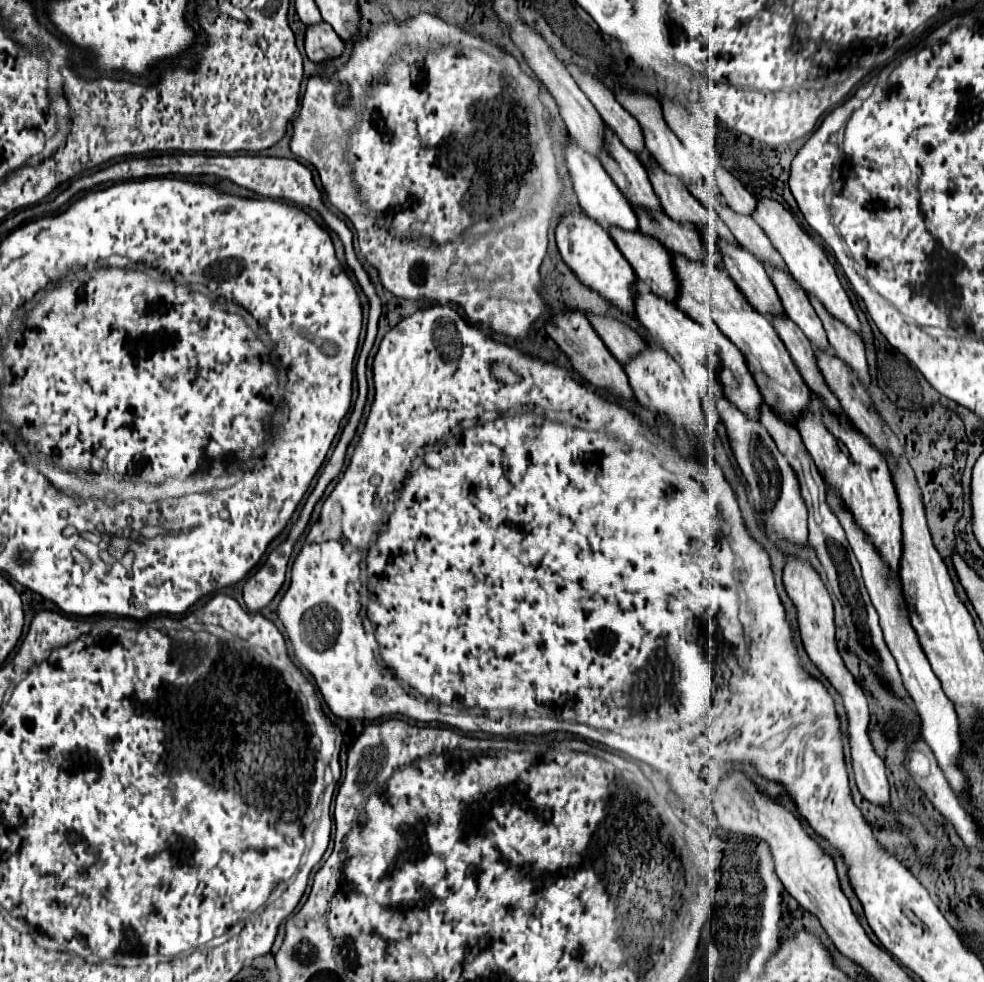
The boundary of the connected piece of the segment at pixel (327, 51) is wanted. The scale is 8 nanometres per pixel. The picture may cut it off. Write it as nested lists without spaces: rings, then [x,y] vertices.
[[[328,23],[308,25],[306,29],[306,55],[314,63],[324,63],[342,53],[344,43]]]

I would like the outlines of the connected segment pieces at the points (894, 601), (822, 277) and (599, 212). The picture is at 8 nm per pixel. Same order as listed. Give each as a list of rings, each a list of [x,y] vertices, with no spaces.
[[[826,485],[826,491],[828,491],[828,503],[832,507],[832,511],[836,513],[836,517],[840,519],[844,531],[846,531],[846,537],[854,549],[854,555],[856,559],[860,561],[860,567],[862,567],[862,577],[864,577],[864,583],[866,583],[866,589],[870,593],[870,599],[872,599],[872,605],[876,607],[878,615],[880,615],[880,627],[884,631],[884,641],[890,649],[890,653],[894,655],[896,663],[898,663],[898,669],[902,673],[902,681],[904,681],[904,687],[908,689],[908,693],[912,695],[912,699],[916,701],[916,709],[920,713],[920,719],[922,719],[922,735],[926,739],[926,743],[932,747],[934,755],[936,755],[936,761],[938,765],[942,767],[946,779],[950,781],[952,789],[956,791],[960,803],[964,805],[964,809],[968,811],[968,803],[964,799],[964,787],[966,787],[966,775],[964,771],[960,769],[958,765],[958,759],[960,759],[960,727],[958,727],[958,717],[956,717],[956,711],[954,711],[954,705],[950,703],[950,699],[944,695],[942,687],[940,687],[940,681],[938,677],[934,675],[920,643],[918,643],[918,635],[916,631],[912,629],[912,625],[908,625],[908,619],[904,615],[900,615],[900,601],[898,601],[898,587],[896,587],[896,581],[890,577],[890,571],[884,567],[880,555],[876,553],[876,549],[872,549],[872,543],[868,539],[864,539],[864,533],[856,527],[856,523],[852,521],[852,515],[848,511],[842,509],[840,501],[834,499],[830,487]]]
[[[760,199],[756,213],[754,213],[756,223],[760,223],[760,227],[764,229],[764,233],[768,235],[768,239],[772,241],[772,245],[776,247],[776,251],[782,255],[786,267],[790,269],[792,277],[796,279],[796,283],[802,287],[802,291],[808,297],[814,297],[820,301],[820,305],[836,319],[840,319],[848,329],[852,329],[860,339],[862,339],[862,331],[860,331],[860,321],[856,317],[856,311],[848,299],[848,293],[844,291],[844,287],[840,285],[840,279],[834,271],[834,267],[830,265],[828,257],[824,255],[822,247],[818,243],[814,243],[796,223],[796,219],[778,203],[772,199]]]
[[[570,139],[570,145],[566,147],[564,153],[566,153],[566,165],[568,165],[568,171],[572,175],[572,183],[574,183],[574,191],[578,195],[580,207],[596,223],[600,223],[600,227],[604,227],[604,231],[610,231],[612,227],[620,227],[624,231],[638,231],[636,213],[632,211],[632,207],[628,207],[628,201],[620,195],[620,191],[616,189],[612,179],[608,179],[608,173],[604,171],[600,161],[596,161],[592,155],[582,151],[572,139]]]

